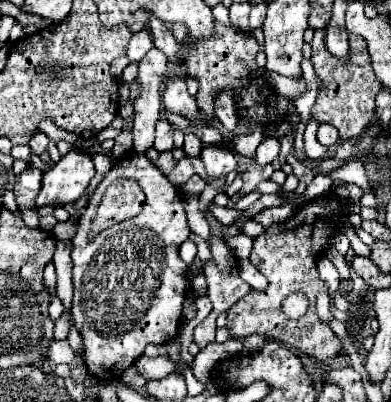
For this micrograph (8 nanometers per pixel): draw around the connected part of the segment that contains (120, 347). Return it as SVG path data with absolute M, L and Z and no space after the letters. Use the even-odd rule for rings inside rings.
M152 48L140 60L136 78L142 92L134 108L134 146L130 154L120 158L112 170L104 174L100 186L90 198L90 204L80 216L78 232L72 238L72 316L84 338L84 360L88 372L100 380L118 378L118 364L134 364L144 354L146 344L164 344L178 336L182 304L190 288L188 264L184 264L178 256L180 244L190 236L186 210L182 208L182 194L146 156L146 150L152 148L154 126L160 118L162 88L168 80L166 74L166 56L158 48ZM122 176L134 178L142 186L146 194L144 210L136 218L120 222L98 234L94 242L88 242L90 220L96 214L106 186Z

